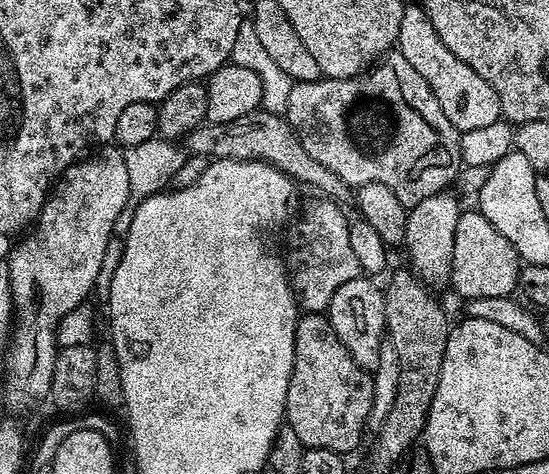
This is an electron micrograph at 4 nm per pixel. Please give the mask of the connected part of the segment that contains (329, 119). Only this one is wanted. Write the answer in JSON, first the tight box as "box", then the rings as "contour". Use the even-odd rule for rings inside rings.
{"box":[284,53,461,207],"contour":[[[389,53],[376,65],[349,79],[324,77],[306,83],[294,83],[291,97],[287,97],[284,114],[299,137],[303,149],[319,161],[335,177],[354,189],[379,181],[399,197],[404,207],[419,205],[427,197],[446,190],[461,173],[461,137],[458,131],[443,117],[443,108],[435,101],[435,93],[415,73],[415,68],[400,53]]]}

